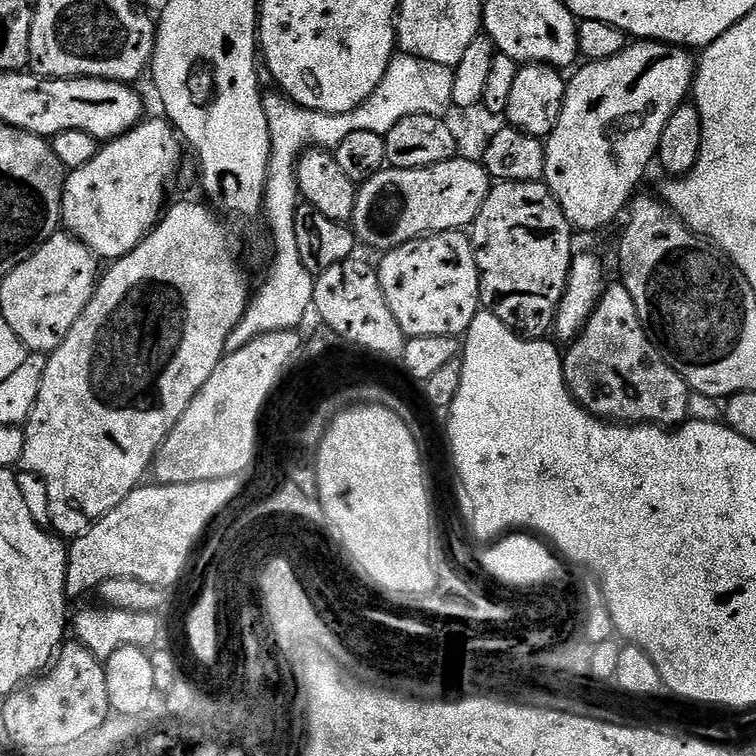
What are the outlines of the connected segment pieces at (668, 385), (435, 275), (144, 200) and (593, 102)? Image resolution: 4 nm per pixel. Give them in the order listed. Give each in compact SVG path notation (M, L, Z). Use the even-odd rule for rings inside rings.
M609 283L586 326L563 353L570 394L591 416L612 422L679 426L689 419L688 383L667 362L638 318L638 306L623 283Z
M467 231L433 232L411 240L397 248L387 249L378 263L382 294L386 294L386 306L390 306L398 326L402 326L405 337L443 336L463 337L470 322L474 322L476 313L481 311L480 271L476 265L476 251L472 249L472 237Z
M159 119L141 120L125 136L107 141L86 166L67 173L60 211L63 227L101 261L115 262L130 254L165 211L164 187L181 167L182 140L167 119Z
M646 40L629 43L628 47L621 50L614 58L585 63L583 65L585 68L577 67L571 73L573 76L572 80L570 76L567 81L568 89L564 95L564 105L562 106L562 114L558 118L558 126L546 140L548 153L546 154L543 183L547 184L556 201L562 206L562 212L566 214L573 229L580 231L581 228L584 232L596 232L599 228L606 227L620 211L623 213L629 207L630 201L637 195L638 189L636 187L643 182L648 167L656 160L658 142L662 142L662 130L666 130L666 122L670 122L670 114L674 114L674 110L678 110L678 106L689 99L692 82L696 79L697 63L697 57L687 48L680 48L676 44L662 44L658 40Z

